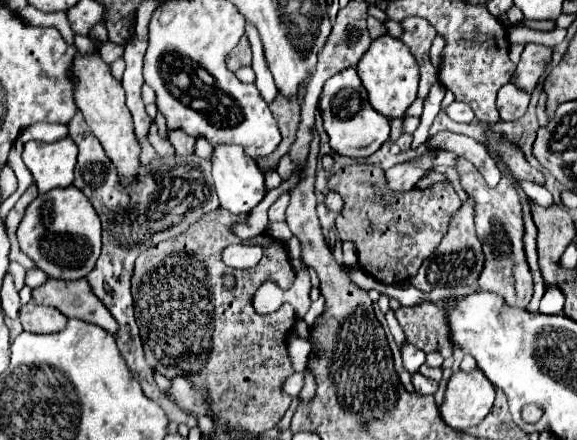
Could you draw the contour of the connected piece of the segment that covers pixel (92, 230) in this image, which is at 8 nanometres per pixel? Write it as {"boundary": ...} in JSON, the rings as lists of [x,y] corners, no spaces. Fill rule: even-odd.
{"boundary":[[[54,188],[46,194],[38,194],[26,208],[18,226],[18,242],[20,250],[50,278],[80,280],[96,266],[100,256],[100,218],[78,188]]]}

